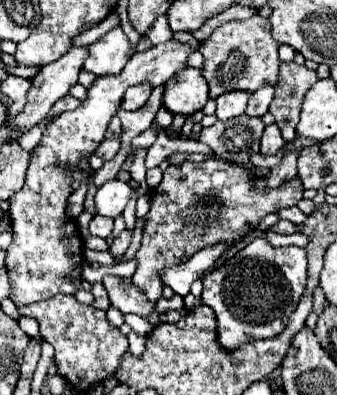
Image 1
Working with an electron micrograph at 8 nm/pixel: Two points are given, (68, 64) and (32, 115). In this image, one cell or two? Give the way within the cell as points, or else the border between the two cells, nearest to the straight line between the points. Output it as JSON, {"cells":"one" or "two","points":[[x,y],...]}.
{"cells":"one","points":[[53,91]]}

